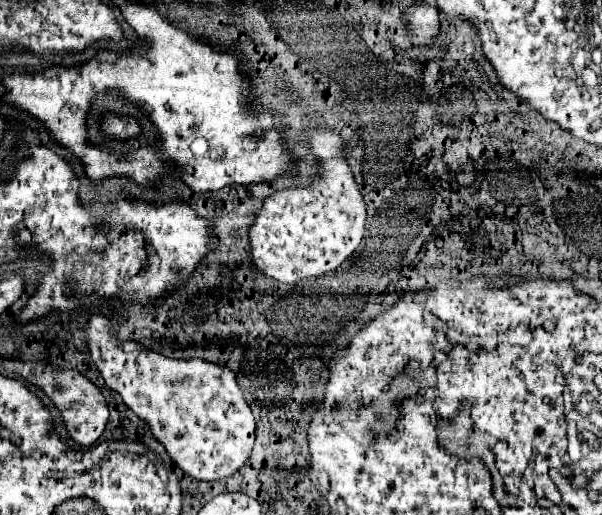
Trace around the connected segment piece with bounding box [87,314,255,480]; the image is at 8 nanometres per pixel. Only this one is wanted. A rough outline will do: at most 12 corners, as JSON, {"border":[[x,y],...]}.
{"border":[[121,342],[87,348],[185,474],[243,468],[255,418],[229,368]]}

